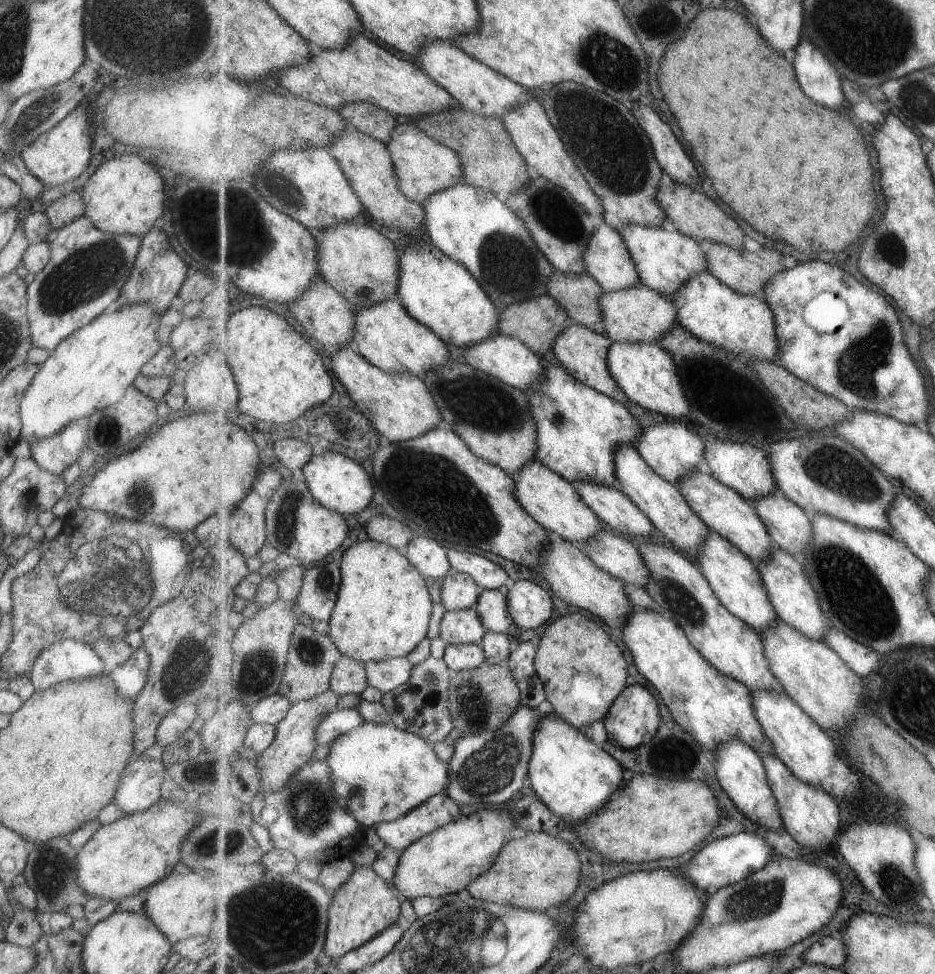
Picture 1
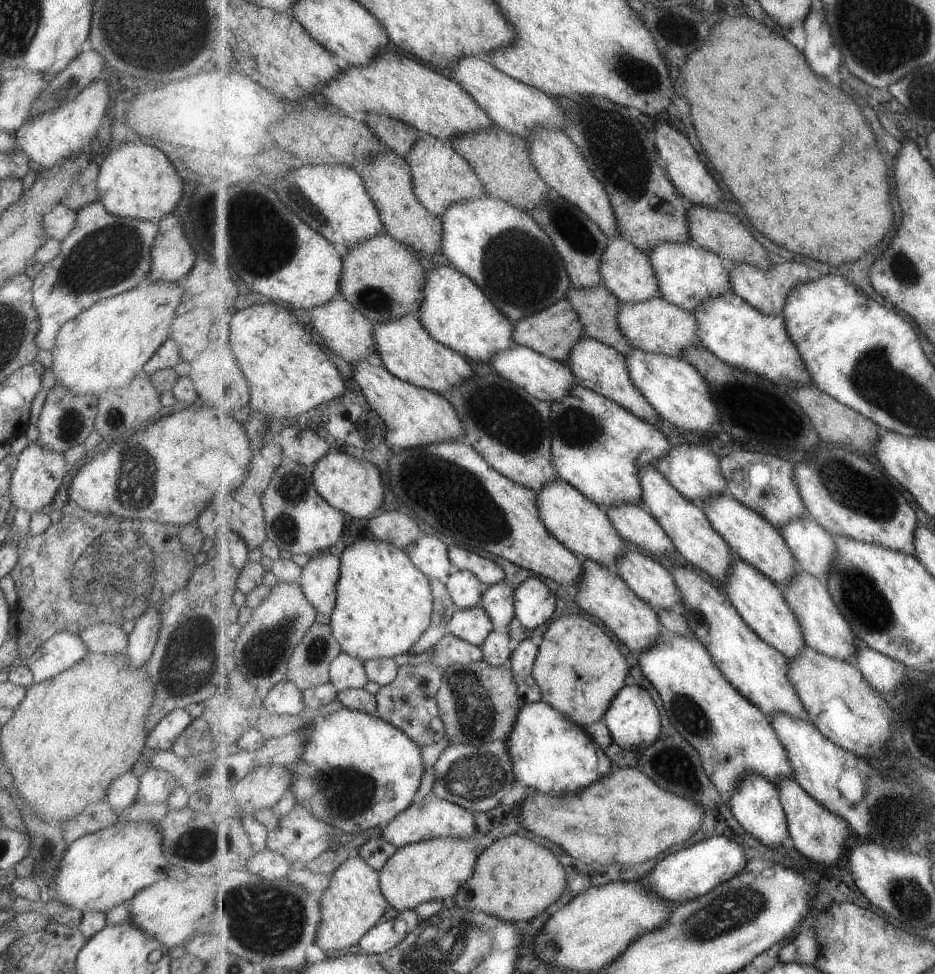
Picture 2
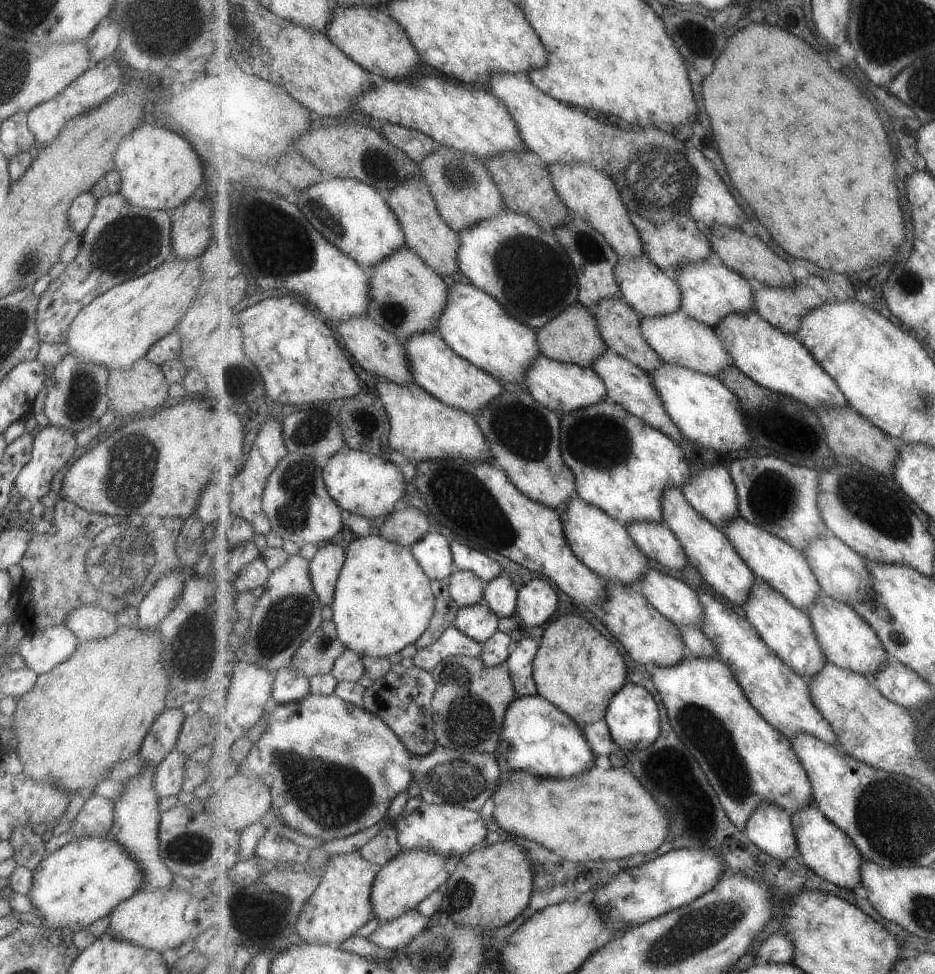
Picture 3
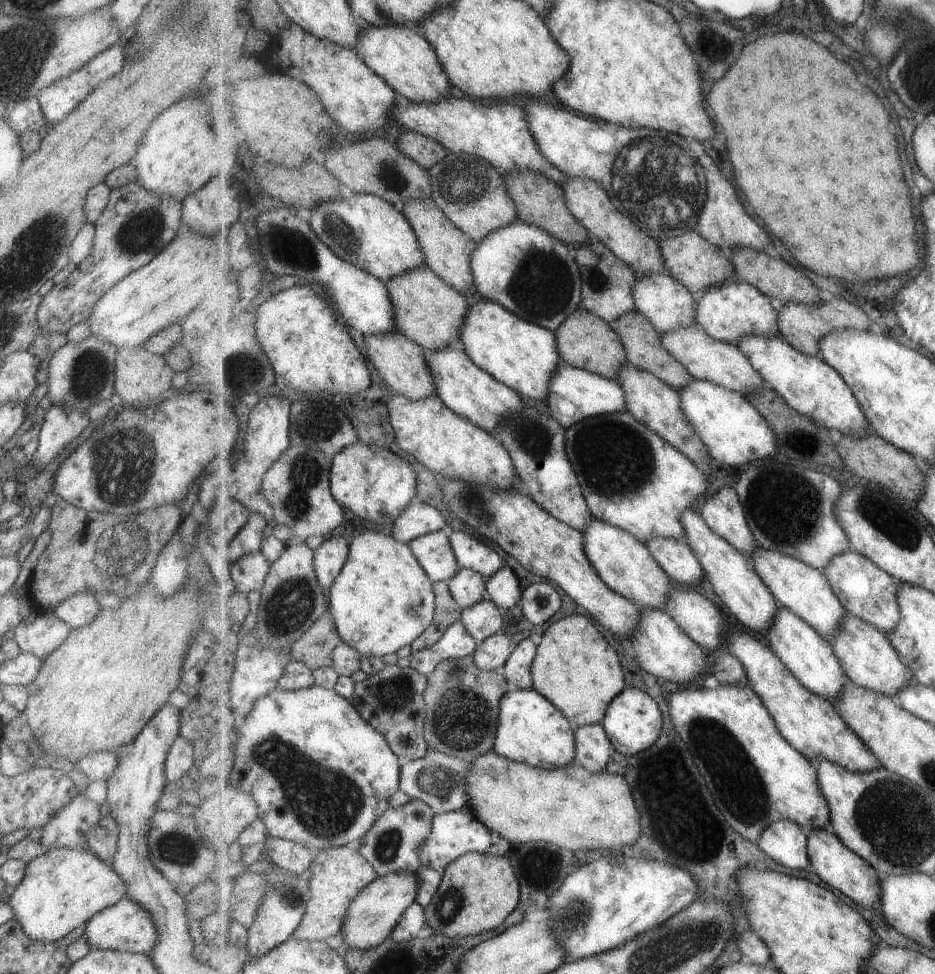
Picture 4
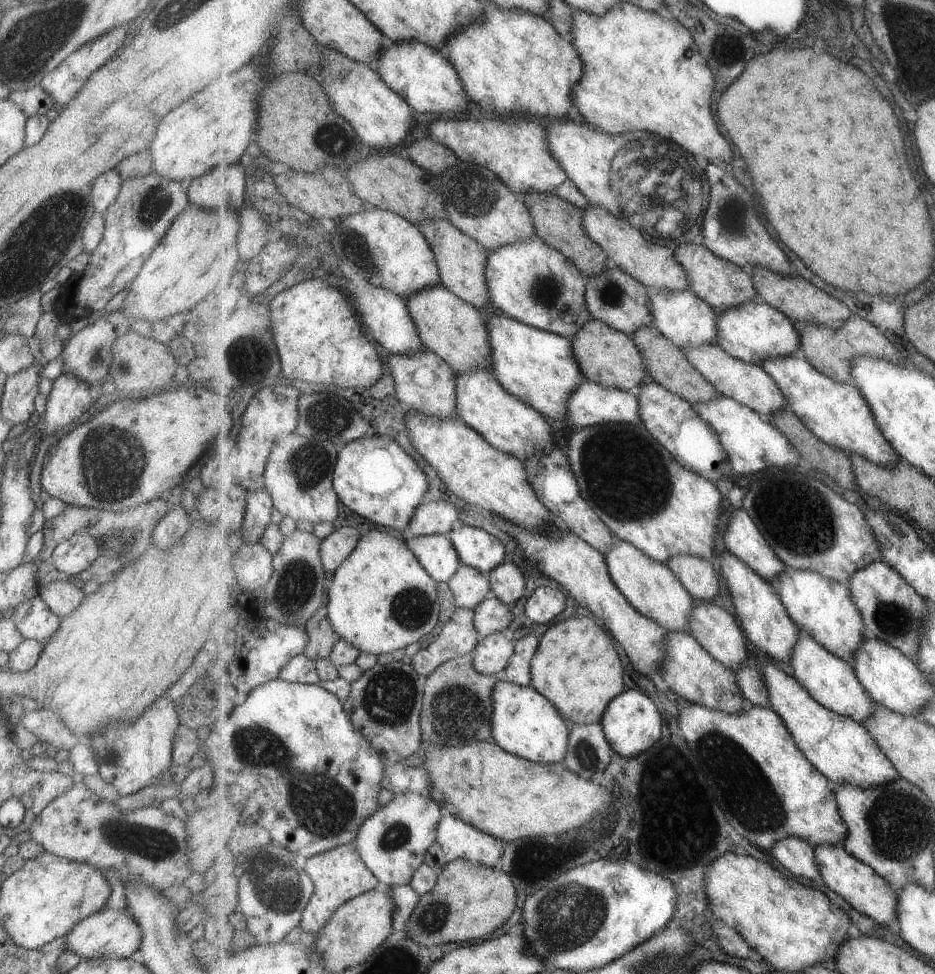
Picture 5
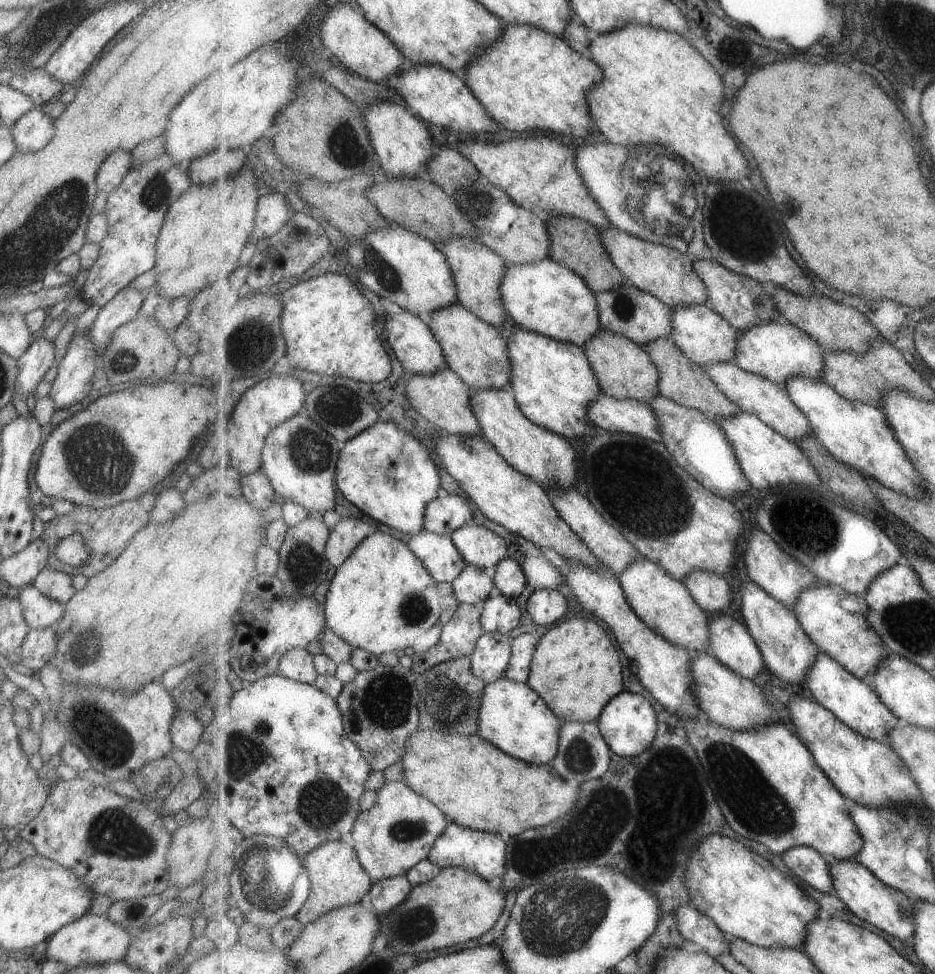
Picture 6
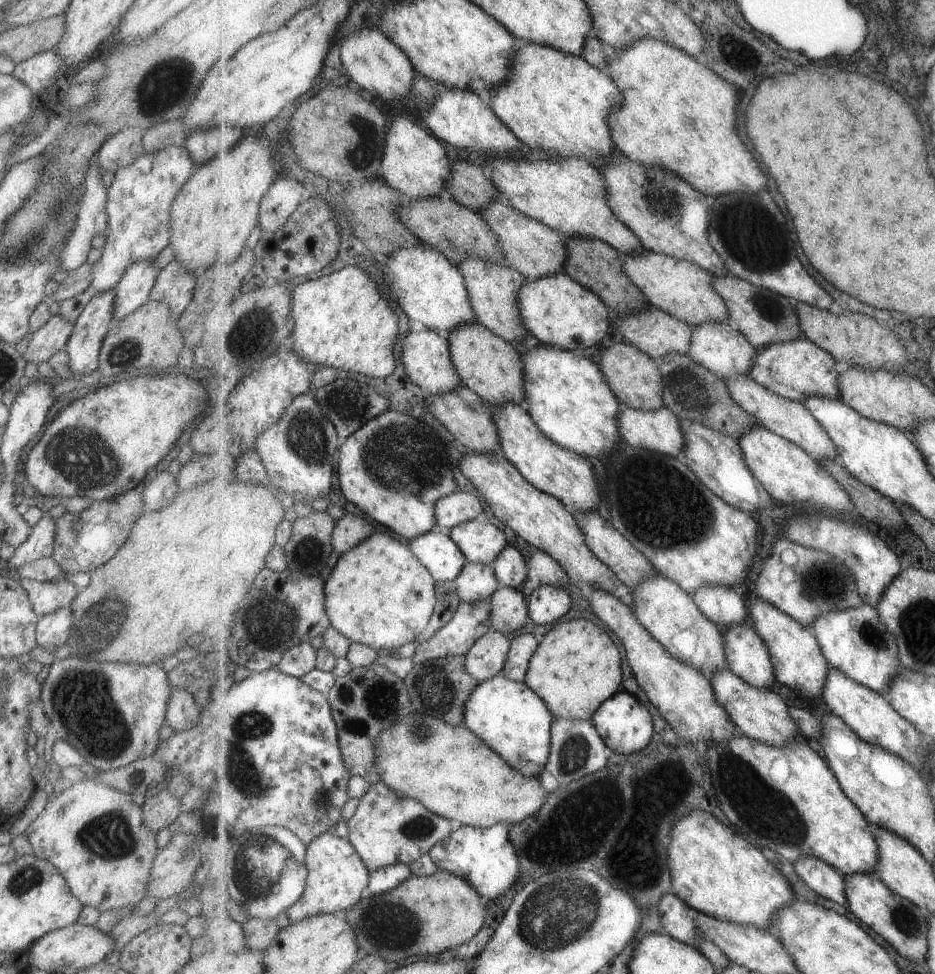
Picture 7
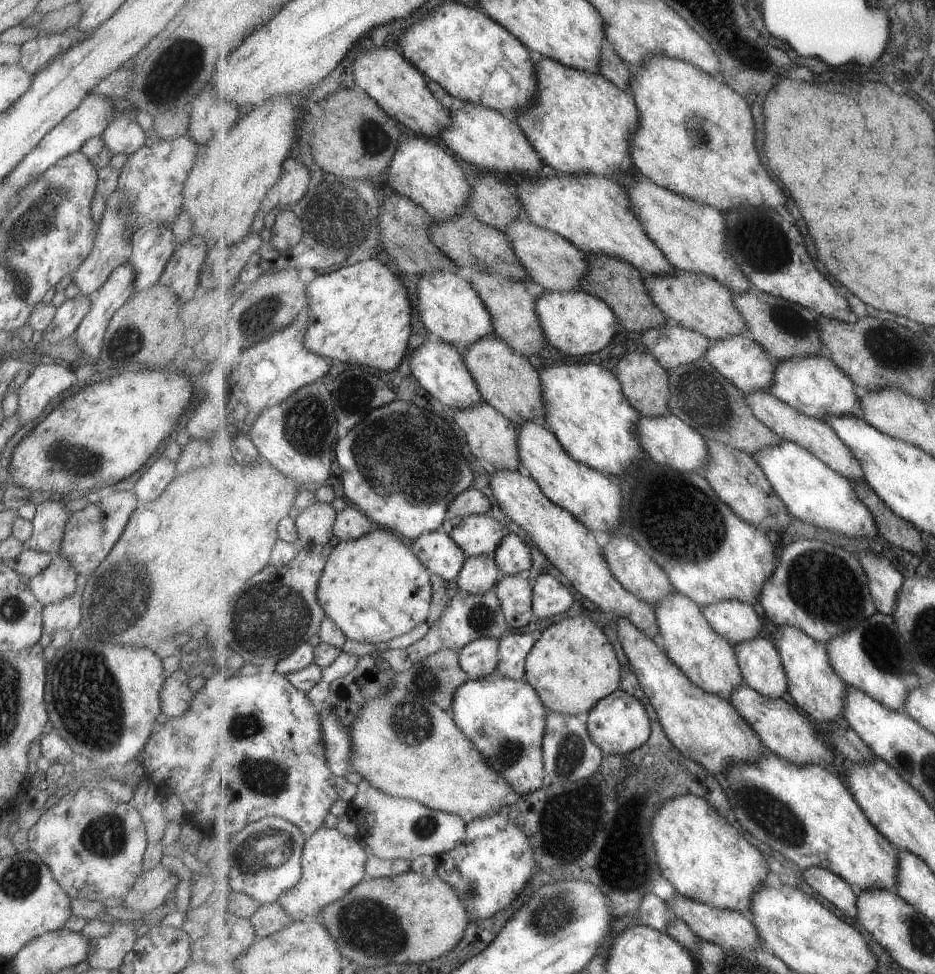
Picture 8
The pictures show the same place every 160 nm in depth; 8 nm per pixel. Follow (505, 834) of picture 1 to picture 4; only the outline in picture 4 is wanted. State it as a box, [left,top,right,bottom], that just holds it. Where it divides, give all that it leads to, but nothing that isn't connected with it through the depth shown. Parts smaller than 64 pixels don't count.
[337,872,420,955]

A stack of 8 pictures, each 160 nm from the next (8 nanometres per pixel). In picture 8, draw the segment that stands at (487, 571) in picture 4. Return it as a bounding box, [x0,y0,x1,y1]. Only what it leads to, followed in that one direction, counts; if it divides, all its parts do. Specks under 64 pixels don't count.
[443,512,505,557]

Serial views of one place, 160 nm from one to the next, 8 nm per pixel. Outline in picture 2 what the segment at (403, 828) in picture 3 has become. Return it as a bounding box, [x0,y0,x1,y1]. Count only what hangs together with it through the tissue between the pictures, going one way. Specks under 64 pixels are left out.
[383,792,477,849]

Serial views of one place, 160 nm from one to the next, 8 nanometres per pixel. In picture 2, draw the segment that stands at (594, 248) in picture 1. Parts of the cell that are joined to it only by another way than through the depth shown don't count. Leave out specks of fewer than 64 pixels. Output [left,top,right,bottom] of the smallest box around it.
[601,237,661,303]

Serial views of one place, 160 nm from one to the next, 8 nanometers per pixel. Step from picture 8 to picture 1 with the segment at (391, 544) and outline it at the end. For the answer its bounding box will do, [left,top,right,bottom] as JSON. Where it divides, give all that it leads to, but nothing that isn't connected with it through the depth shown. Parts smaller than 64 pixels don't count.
[329,538,433,662]

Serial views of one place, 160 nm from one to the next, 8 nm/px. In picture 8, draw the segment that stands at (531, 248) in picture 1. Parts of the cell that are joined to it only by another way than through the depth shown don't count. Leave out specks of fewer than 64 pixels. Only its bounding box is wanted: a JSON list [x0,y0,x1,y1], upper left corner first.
[537,291,621,357]

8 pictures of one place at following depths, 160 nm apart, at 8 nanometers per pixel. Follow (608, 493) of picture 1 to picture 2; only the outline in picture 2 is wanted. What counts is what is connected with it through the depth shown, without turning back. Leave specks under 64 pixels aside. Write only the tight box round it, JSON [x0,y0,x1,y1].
[605,502,677,554]

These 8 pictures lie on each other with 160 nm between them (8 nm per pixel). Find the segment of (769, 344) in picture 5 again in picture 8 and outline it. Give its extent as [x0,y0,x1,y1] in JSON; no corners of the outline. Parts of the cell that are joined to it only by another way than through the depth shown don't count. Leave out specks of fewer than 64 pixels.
[768,353,861,420]

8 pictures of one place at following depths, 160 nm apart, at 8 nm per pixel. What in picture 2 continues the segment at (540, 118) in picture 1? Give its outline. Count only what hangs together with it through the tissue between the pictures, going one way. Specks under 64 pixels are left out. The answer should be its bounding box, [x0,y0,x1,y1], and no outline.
[529,128,621,238]

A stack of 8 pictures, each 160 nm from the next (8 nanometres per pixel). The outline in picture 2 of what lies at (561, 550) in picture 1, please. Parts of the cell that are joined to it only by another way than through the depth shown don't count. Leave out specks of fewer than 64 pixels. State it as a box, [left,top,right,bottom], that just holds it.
[575,558,664,654]

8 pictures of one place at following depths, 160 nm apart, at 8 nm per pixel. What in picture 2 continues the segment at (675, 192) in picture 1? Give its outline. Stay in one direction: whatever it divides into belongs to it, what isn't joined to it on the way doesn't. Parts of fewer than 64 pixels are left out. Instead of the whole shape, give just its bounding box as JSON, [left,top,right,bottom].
[688,204,774,269]

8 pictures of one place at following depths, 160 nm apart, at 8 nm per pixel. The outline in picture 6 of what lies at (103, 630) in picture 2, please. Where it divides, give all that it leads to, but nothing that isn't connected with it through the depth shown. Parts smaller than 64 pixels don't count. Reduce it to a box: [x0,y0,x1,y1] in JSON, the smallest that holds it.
[31,566,76,604]

